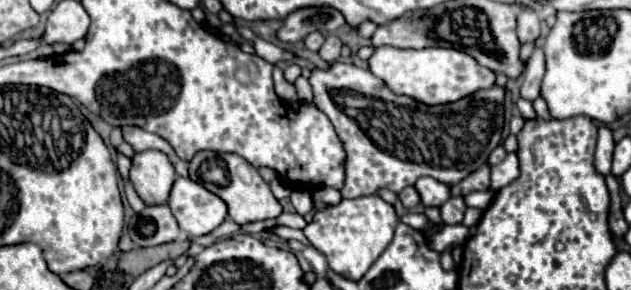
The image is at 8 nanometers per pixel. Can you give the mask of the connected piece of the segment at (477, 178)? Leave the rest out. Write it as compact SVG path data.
M484 164L476 172L472 172L468 178L464 178L456 186L452 186L450 192L452 192L452 196L466 196L466 194L470 194L474 190L484 192L488 188L490 188L490 166Z

